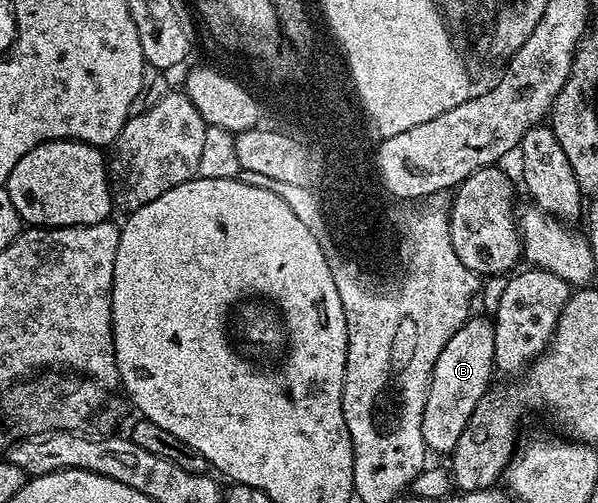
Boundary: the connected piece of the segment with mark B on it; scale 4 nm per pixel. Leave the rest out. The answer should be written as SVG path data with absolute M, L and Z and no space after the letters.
M478 314L471 315L470 319L460 326L460 330L456 330L456 334L448 338L430 375L422 415L422 433L426 447L431 453L449 454L454 451L456 442L460 442L460 434L464 434L476 406L491 387L490 375L495 375L495 372L494 325L487 317L485 320Z

